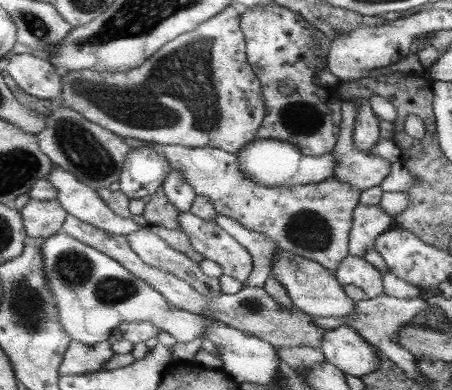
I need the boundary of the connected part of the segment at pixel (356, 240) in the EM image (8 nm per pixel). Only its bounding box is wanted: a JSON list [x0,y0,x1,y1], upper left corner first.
[347,203,393,258]

